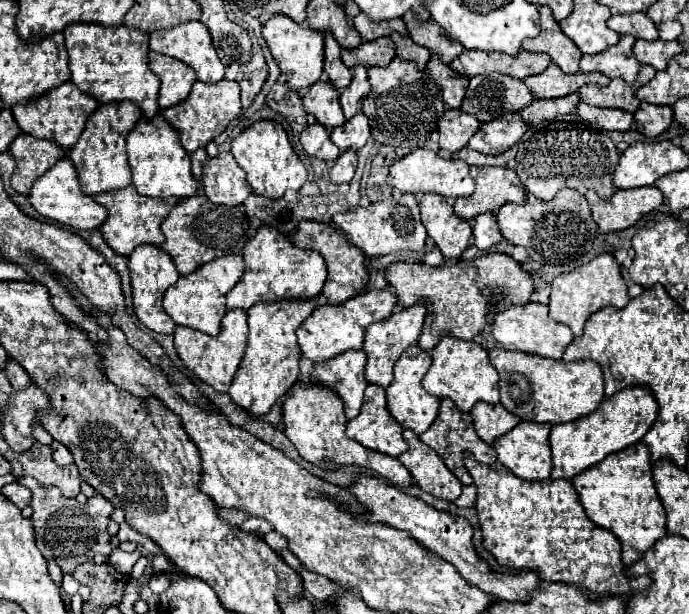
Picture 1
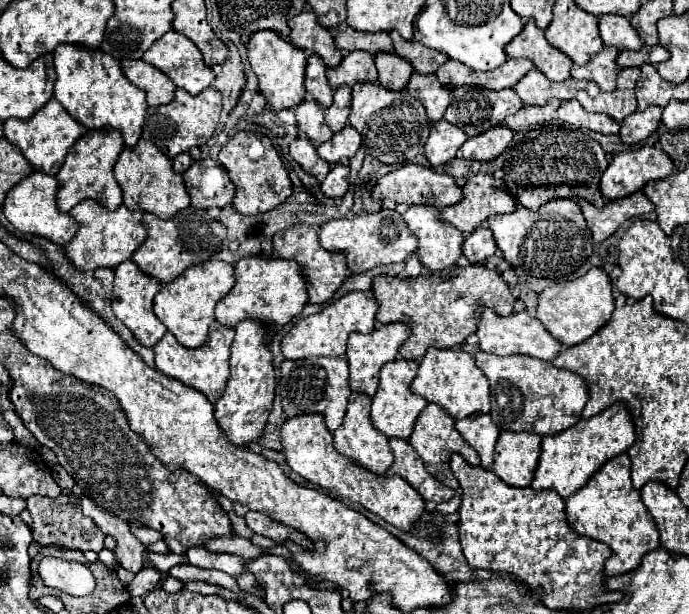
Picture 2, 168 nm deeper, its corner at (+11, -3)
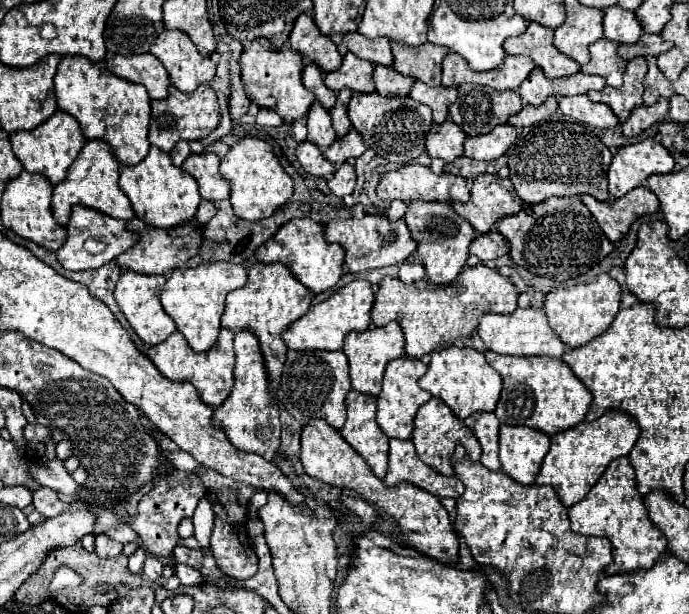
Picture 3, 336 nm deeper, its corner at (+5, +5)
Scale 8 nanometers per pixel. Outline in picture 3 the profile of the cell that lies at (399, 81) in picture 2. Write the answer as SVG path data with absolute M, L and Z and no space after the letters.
M375 66L373 80L375 80L375 90L385 98L407 96L415 82L413 78L397 74L395 68L387 68L387 66Z

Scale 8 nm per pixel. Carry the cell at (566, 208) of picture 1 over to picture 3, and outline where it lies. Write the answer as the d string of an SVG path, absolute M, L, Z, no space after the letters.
M579 196L549 198L547 202L539 204L525 204L521 212L499 220L497 232L503 234L511 244L509 256L517 266L557 282L581 276L583 270L599 264L613 250L613 244L603 234Z

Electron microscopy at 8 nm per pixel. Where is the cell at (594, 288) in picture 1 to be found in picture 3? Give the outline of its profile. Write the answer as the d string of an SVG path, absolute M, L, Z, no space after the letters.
M609 274L597 276L591 284L577 284L571 288L555 288L545 296L543 312L555 334L569 346L579 348L599 334L603 334L615 320L621 308L621 286Z

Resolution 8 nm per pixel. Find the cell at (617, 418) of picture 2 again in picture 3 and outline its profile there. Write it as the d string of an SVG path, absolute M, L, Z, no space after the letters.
M605 412L595 422L581 422L571 430L551 436L551 450L543 458L541 472L535 478L535 484L551 484L559 500L571 508L597 484L611 460L627 456L639 438L637 422L623 412Z

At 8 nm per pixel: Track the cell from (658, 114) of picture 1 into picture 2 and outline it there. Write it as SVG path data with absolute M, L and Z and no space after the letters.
M649 106L649 108L643 110L643 112L633 112L633 114L629 114L629 116L623 120L623 124L621 124L621 132L619 132L621 140L623 140L627 146L635 146L635 144L639 144L641 140L649 138L649 136L657 130L657 126L659 126L659 122L661 122L661 112L663 112L663 108L659 108L659 106Z

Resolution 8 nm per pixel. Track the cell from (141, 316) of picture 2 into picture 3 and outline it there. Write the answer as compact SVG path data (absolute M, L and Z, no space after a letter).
M125 270L115 286L115 300L121 308L121 312L125 314L127 322L131 324L135 334L149 346L155 346L155 344L167 340L177 330L175 322L165 314L165 310L159 302L159 294L161 294L163 286L165 286L163 276L145 276L145 274L137 274L133 270Z

